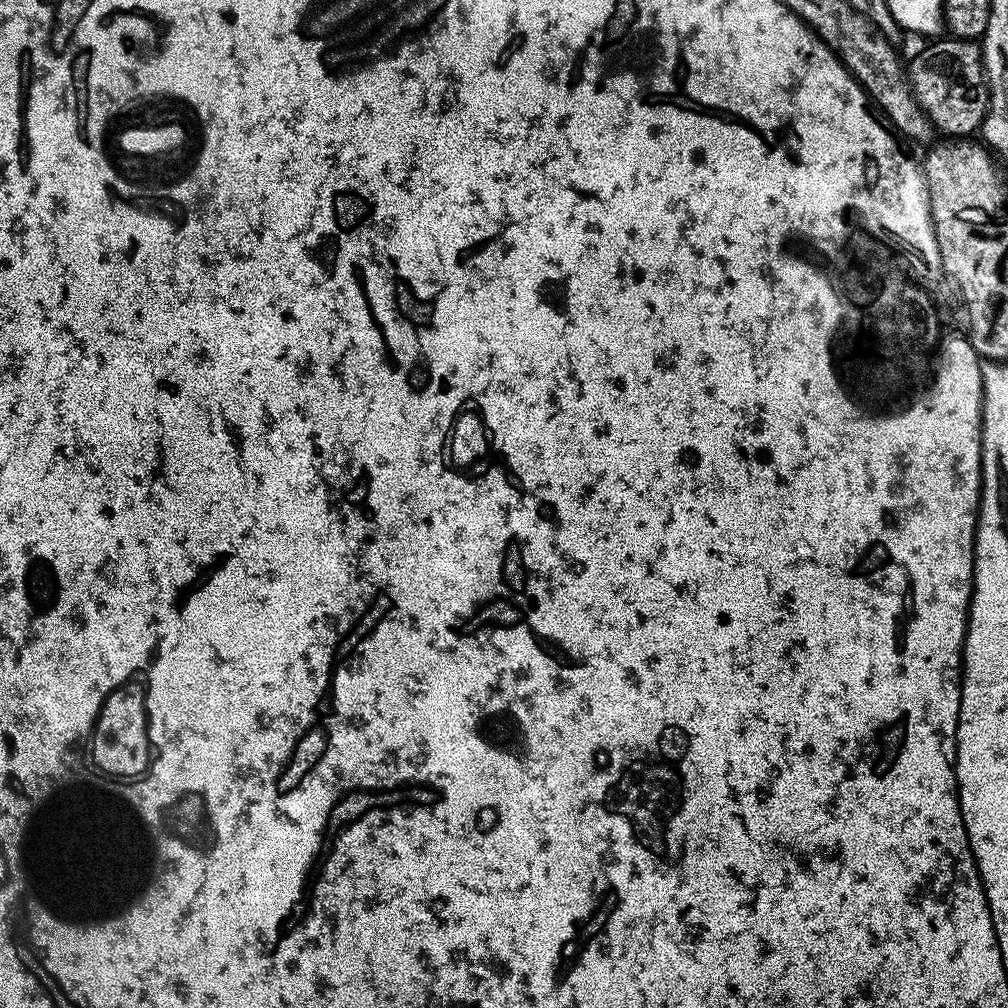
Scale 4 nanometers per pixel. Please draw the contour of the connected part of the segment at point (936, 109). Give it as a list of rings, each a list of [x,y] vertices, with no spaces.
[[[936,38],[928,44],[916,57],[912,64],[907,65],[908,82],[912,86],[912,92],[920,103],[929,120],[936,125],[941,133],[949,132],[952,138],[968,138],[972,131],[979,129],[984,122],[984,115],[988,112],[988,82],[984,74],[984,53],[981,45],[974,40],[962,40],[959,38]]]

